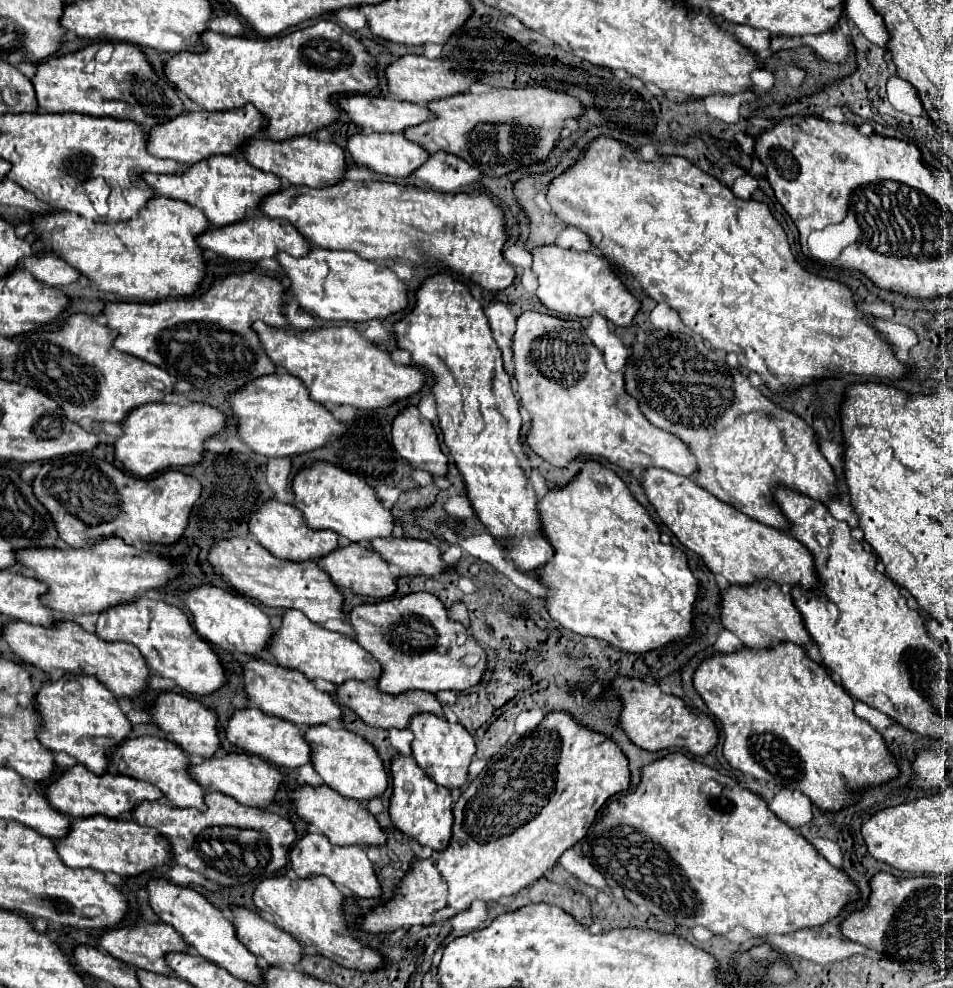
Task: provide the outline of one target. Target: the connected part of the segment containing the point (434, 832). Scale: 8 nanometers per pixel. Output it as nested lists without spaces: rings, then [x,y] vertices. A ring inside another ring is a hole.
[[[394,755],[390,763],[392,795],[390,795],[390,819],[406,835],[416,837],[420,845],[430,849],[444,849],[452,837],[452,799],[450,791],[436,785],[408,755]]]

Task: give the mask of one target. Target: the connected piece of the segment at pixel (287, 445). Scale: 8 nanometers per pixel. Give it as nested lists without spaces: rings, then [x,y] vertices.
[[[272,373],[240,387],[228,395],[238,437],[262,457],[288,457],[326,445],[330,435],[342,435],[346,429],[338,423],[326,405],[310,399],[302,381],[290,373]]]

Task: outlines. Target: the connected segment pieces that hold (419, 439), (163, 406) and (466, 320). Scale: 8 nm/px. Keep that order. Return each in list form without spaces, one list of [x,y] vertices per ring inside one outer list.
[[[416,405],[404,407],[392,423],[392,443],[400,457],[430,475],[446,475],[448,459],[440,451],[438,435],[432,423],[420,415]]]
[[[146,403],[126,413],[124,421],[120,423],[122,435],[116,437],[114,443],[114,457],[124,465],[124,469],[136,477],[148,477],[158,471],[166,471],[180,465],[196,465],[202,461],[202,443],[206,437],[212,437],[222,431],[226,423],[226,415],[210,405],[202,403],[188,403],[188,405],[174,405],[174,403]]]
[[[437,271],[420,283],[416,291],[416,307],[394,323],[394,337],[400,349],[408,349],[412,353],[414,365],[426,369],[426,373],[434,379],[432,393],[438,405],[438,421],[444,433],[444,443],[450,449],[452,459],[466,483],[466,493],[480,521],[492,531],[500,545],[510,551],[506,559],[510,559],[518,571],[536,571],[554,555],[554,549],[540,535],[536,511],[538,499],[534,489],[530,489],[530,463],[520,443],[522,419],[510,385],[510,375],[504,371],[502,353],[492,337],[484,307],[472,297],[465,282],[445,271]]]

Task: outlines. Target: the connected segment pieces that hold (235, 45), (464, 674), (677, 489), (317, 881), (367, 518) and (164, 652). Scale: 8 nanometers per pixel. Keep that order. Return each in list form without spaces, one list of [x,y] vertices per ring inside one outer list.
[[[318,21],[310,27],[302,27],[290,31],[286,35],[270,37],[270,39],[248,39],[248,37],[232,37],[216,31],[200,33],[200,43],[206,47],[204,51],[180,51],[172,55],[164,63],[166,79],[184,93],[190,101],[204,107],[206,111],[220,111],[220,109],[240,109],[252,103],[264,117],[264,135],[282,141],[292,139],[296,135],[308,135],[316,129],[322,129],[338,119],[338,109],[332,105],[332,95],[348,95],[348,93],[366,93],[376,85],[376,73],[368,71],[366,65],[372,61],[364,45],[346,35],[346,31],[332,23],[332,21]]]
[[[394,597],[378,601],[378,603],[356,605],[348,613],[348,621],[354,629],[354,641],[358,641],[368,653],[372,653],[372,657],[382,667],[382,673],[376,679],[376,689],[380,689],[382,693],[392,693],[392,695],[404,693],[408,689],[422,689],[422,691],[430,691],[430,693],[436,693],[440,689],[466,691],[482,679],[482,673],[486,669],[486,651],[472,639],[470,631],[462,623],[450,621],[448,617],[444,617],[444,607],[442,607],[442,615],[438,615],[440,603],[434,603],[436,613],[430,615],[430,623],[434,625],[434,629],[438,633],[436,645],[424,647],[422,655],[418,655],[418,657],[394,651],[390,641],[386,641],[386,627],[378,627],[378,623],[374,623],[374,625],[364,623],[364,607],[388,607],[388,601],[394,601]]]
[[[644,469],[642,487],[656,509],[660,521],[678,537],[682,545],[698,553],[710,571],[722,573],[728,583],[746,585],[754,579],[772,579],[786,585],[816,585],[814,559],[810,551],[786,531],[772,529],[740,513],[736,507],[716,499],[690,477],[668,473],[668,469]]]
[[[280,873],[274,877],[266,877],[256,885],[252,899],[254,899],[256,909],[270,913],[280,929],[288,931],[300,943],[318,949],[320,955],[330,957],[344,967],[372,971],[372,969],[378,969],[384,961],[378,951],[374,951],[370,947],[362,947],[358,943],[358,939],[350,931],[348,921],[342,913],[344,895],[324,875],[312,875],[312,877],[302,879],[302,877],[294,877],[290,873]]]
[[[314,461],[312,469],[300,469],[292,481],[292,491],[294,505],[304,513],[304,519],[312,529],[332,529],[354,543],[368,543],[376,537],[392,535],[394,515],[382,507],[376,491],[358,475],[332,463]]]
[[[150,597],[124,601],[98,613],[96,635],[104,641],[128,641],[136,645],[148,667],[160,677],[172,679],[178,687],[194,695],[208,695],[224,685],[224,669],[212,647],[196,633],[182,609]]]

